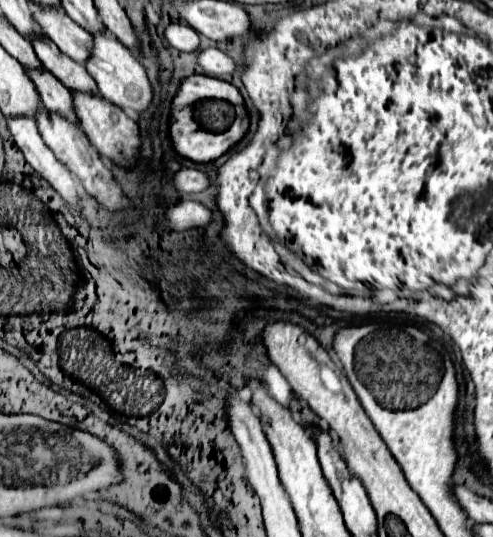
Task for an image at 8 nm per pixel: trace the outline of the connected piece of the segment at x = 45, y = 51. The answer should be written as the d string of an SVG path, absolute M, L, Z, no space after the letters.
M34 39L32 45L42 65L52 71L52 75L56 75L56 79L60 79L68 91L88 91L90 95L98 95L96 83L92 83L86 67L66 57L50 39Z

